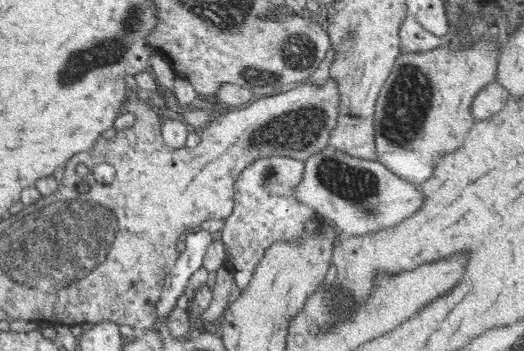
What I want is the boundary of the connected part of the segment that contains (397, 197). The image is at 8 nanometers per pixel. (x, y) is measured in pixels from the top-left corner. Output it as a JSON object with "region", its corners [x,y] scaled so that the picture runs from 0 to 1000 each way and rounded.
{"region":[[[626,410],[578,467],[582,496],[561,550],[580,584],[635,630],[656,670],[685,672],[754,647],[800,604],[807,584],[807,550],[784,521],[754,504],[721,456],[681,453]]]}

